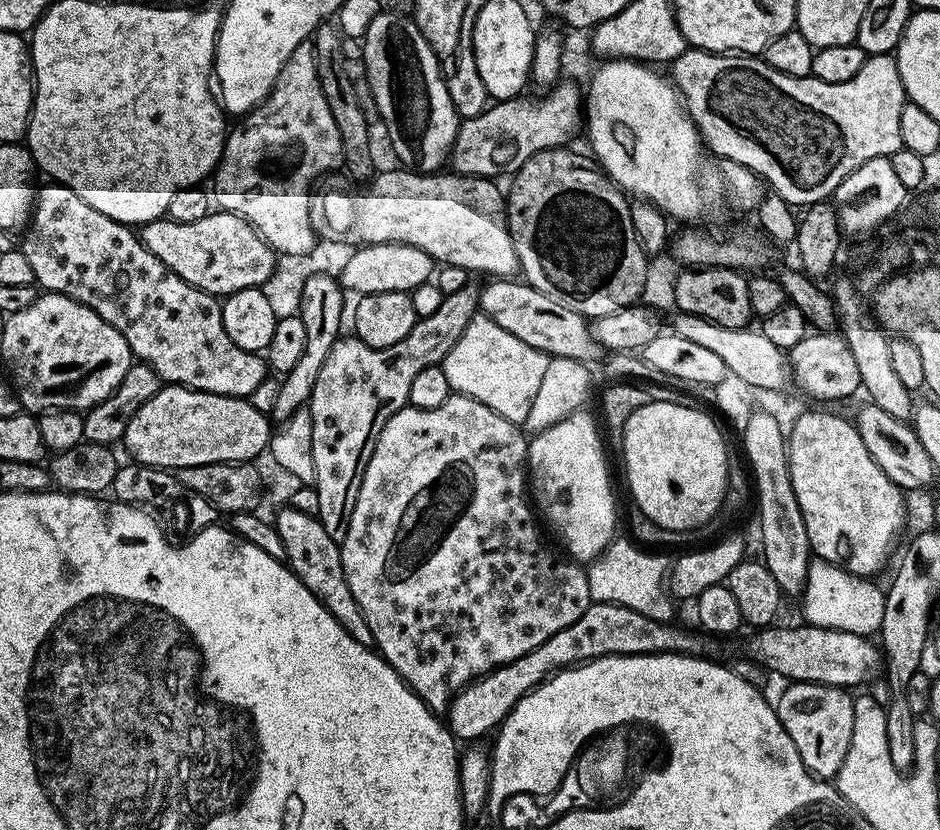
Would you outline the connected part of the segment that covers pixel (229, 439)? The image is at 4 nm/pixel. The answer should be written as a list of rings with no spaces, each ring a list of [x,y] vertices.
[[[168,384],[130,417],[124,431],[123,447],[128,447],[132,455],[129,457],[135,463],[165,470],[255,461],[255,456],[269,447],[274,428],[265,409],[263,412],[255,408],[252,402],[248,398]]]

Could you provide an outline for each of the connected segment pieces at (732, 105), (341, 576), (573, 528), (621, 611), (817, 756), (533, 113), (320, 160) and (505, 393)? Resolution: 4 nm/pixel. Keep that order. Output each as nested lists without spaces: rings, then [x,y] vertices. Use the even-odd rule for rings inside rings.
[[[689,47],[688,51],[683,52],[679,58],[672,61],[670,79],[679,91],[688,116],[696,123],[696,128],[700,131],[700,139],[704,141],[707,151],[711,155],[713,152],[716,158],[733,160],[744,167],[748,167],[773,193],[781,196],[791,206],[797,206],[797,204],[811,206],[819,204],[821,201],[827,201],[835,193],[837,186],[842,182],[842,178],[846,178],[851,172],[858,170],[858,166],[862,166],[862,162],[870,162],[870,158],[875,156],[890,158],[899,148],[904,147],[900,119],[906,97],[902,86],[902,74],[898,74],[896,57],[892,54],[868,56],[862,70],[858,70],[858,74],[854,74],[854,78],[850,78],[850,82],[835,84],[834,82],[822,82],[813,75],[794,78],[790,74],[782,74],[771,68],[763,58],[756,54],[713,54],[702,52],[699,48]]]
[[[284,506],[284,509],[274,517],[274,523],[282,538],[282,546],[286,546],[288,555],[286,564],[292,569],[293,576],[298,577],[308,592],[316,595],[316,600],[322,602],[322,606],[330,613],[333,621],[339,624],[357,645],[371,645],[370,626],[366,626],[366,618],[358,602],[354,602],[354,594],[350,594],[337,540],[326,534],[320,519],[310,514],[302,514],[302,510],[294,510],[290,506]]]
[[[587,411],[571,412],[562,422],[535,433],[528,442],[528,470],[530,496],[539,515],[548,519],[558,539],[564,543],[563,551],[577,562],[592,562],[611,544],[616,531],[616,496],[612,493],[612,480],[608,477],[608,464],[604,461],[604,448],[600,445],[601,429],[587,416]]]
[[[591,603],[586,614],[578,618],[578,622],[570,622],[566,630],[558,630],[558,634],[546,638],[546,642],[530,650],[530,654],[522,654],[522,658],[514,658],[514,662],[495,668],[484,676],[477,676],[471,684],[456,693],[446,713],[447,727],[452,729],[452,735],[457,741],[479,741],[476,740],[479,736],[484,736],[487,732],[495,733],[517,711],[522,697],[539,689],[555,672],[575,668],[578,664],[603,656],[654,656],[657,652],[700,656],[704,648],[703,638],[705,639],[703,635],[700,636],[679,628],[676,622],[655,621],[626,606]]]
[[[792,682],[780,692],[780,697],[774,700],[774,707],[786,734],[794,742],[805,768],[813,776],[834,778],[840,773],[842,762],[850,750],[850,738],[854,734],[854,696],[851,691],[825,684],[810,682]]]
[[[564,78],[553,84],[547,94],[540,95],[544,96],[537,100],[502,100],[485,108],[482,114],[467,117],[456,129],[451,171],[461,176],[507,177],[516,173],[534,154],[571,145],[571,140],[582,132],[581,85],[579,88]]]
[[[311,39],[304,40],[296,47],[294,54],[282,66],[276,84],[267,100],[259,108],[252,109],[239,121],[236,129],[227,133],[224,152],[216,166],[214,181],[214,204],[221,212],[241,216],[277,254],[285,252],[288,256],[304,256],[318,244],[316,231],[310,222],[310,193],[316,179],[331,168],[339,169],[340,135],[334,126],[334,114],[326,106],[326,94],[322,94],[320,76],[316,72],[316,45]]]
[[[477,314],[466,326],[462,338],[454,342],[450,354],[446,354],[442,367],[453,393],[474,398],[482,406],[490,406],[494,414],[520,426],[526,414],[530,414],[530,402],[538,394],[549,359],[548,354],[528,346],[488,316]]]

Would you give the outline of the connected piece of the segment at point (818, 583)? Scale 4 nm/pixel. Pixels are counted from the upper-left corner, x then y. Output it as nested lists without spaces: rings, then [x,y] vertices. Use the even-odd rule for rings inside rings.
[[[819,558],[813,559],[808,566],[808,577],[802,597],[805,616],[803,619],[816,623],[820,628],[837,628],[859,636],[871,637],[879,633],[882,613],[886,611],[885,589],[872,583],[876,582],[847,572],[845,568],[840,568],[836,564]]]

